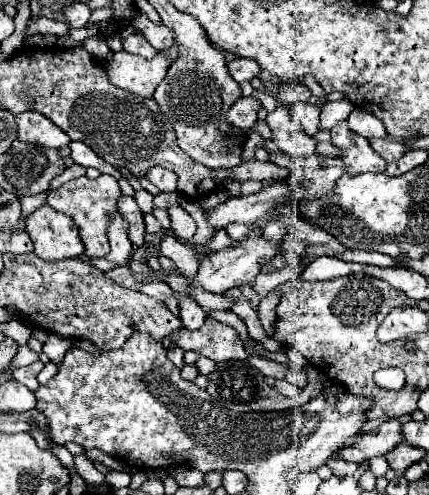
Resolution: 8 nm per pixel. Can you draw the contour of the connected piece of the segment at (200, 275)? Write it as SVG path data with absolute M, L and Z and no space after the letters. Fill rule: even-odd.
M249 236L247 240L243 240L235 248L213 252L209 258L203 260L203 264L199 266L197 276L187 278L187 282L189 282L191 288L199 288L199 290L205 290L205 292L215 292L215 294L223 294L223 292L227 292L231 288L239 288L239 286L253 286L253 280L261 272L261 266L281 250L279 244L267 242L263 236L257 236L257 238Z

